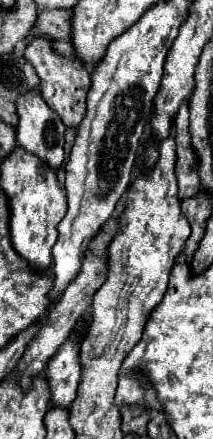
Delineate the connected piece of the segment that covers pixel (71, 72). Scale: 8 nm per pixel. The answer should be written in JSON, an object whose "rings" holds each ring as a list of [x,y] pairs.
{"rings":[[[37,36],[31,40],[23,52],[23,56],[35,66],[39,78],[41,78],[41,96],[45,102],[61,116],[65,126],[79,126],[79,122],[85,116],[85,98],[91,86],[91,74],[79,58],[65,58],[57,56],[49,44],[49,36]]]}

